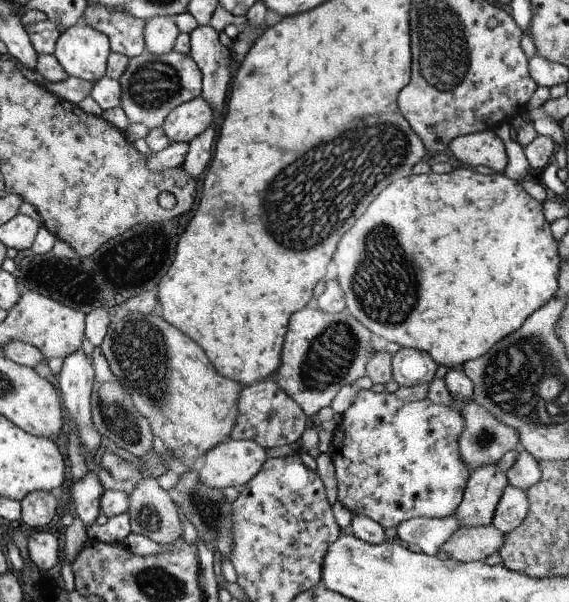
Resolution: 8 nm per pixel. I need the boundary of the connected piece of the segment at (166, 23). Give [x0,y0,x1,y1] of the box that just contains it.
[143,16,178,56]

